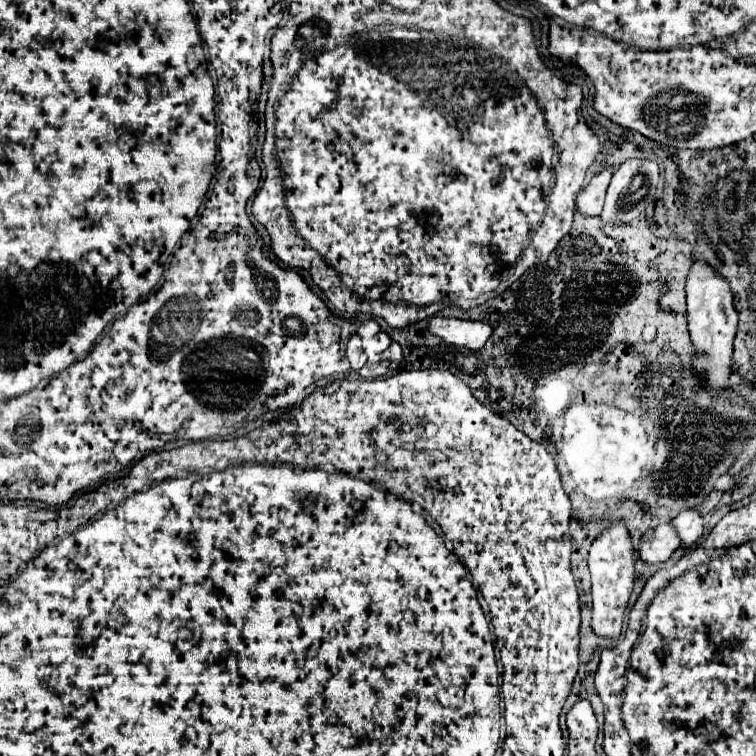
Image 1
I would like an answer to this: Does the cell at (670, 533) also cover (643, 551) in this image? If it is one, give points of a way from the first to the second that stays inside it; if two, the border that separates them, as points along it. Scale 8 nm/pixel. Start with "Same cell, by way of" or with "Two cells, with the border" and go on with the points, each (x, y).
Same cell, by way of (650, 553)

